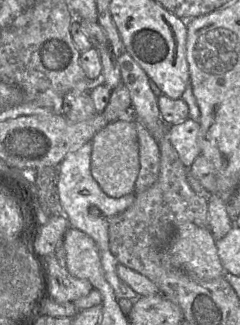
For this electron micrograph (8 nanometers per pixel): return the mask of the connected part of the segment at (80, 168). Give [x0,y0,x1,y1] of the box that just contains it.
[57,141,139,299]

